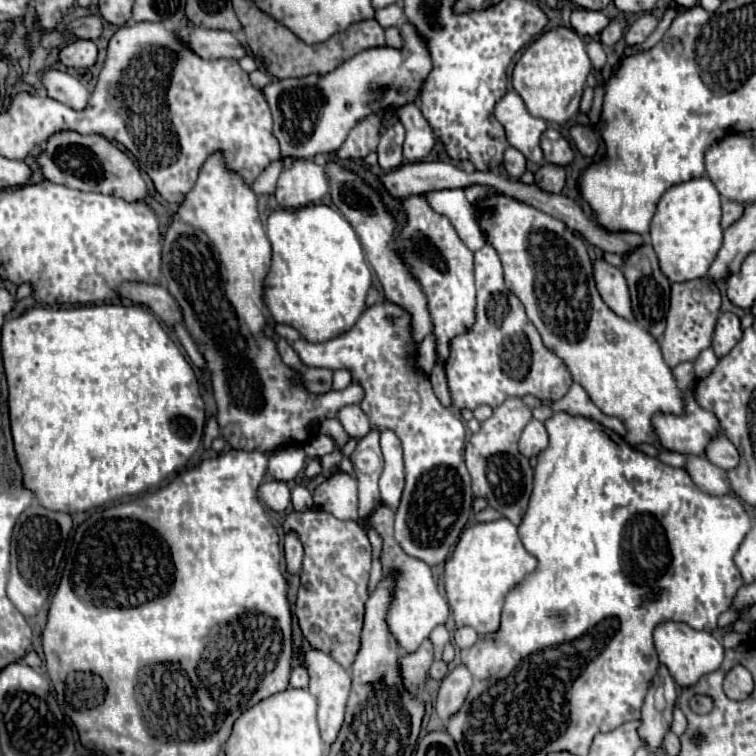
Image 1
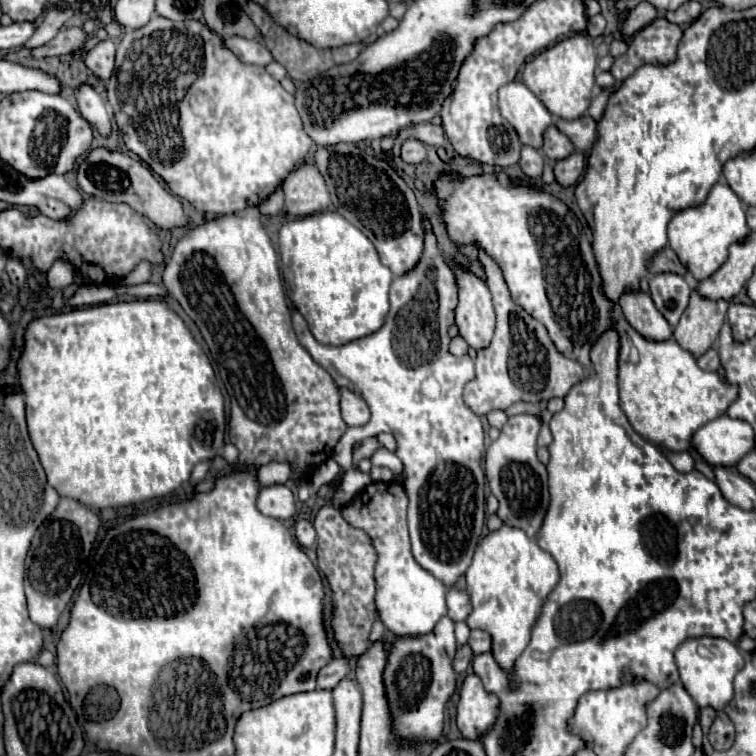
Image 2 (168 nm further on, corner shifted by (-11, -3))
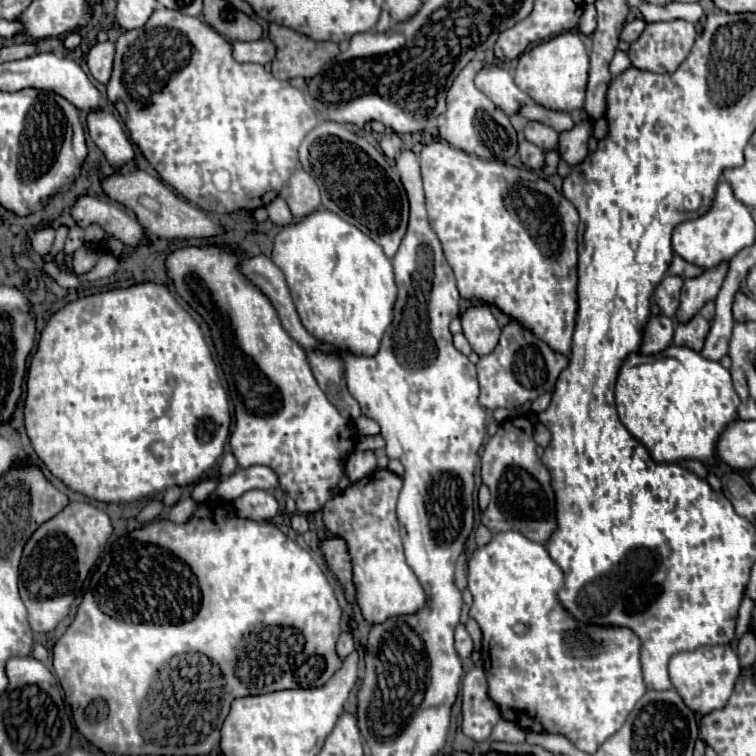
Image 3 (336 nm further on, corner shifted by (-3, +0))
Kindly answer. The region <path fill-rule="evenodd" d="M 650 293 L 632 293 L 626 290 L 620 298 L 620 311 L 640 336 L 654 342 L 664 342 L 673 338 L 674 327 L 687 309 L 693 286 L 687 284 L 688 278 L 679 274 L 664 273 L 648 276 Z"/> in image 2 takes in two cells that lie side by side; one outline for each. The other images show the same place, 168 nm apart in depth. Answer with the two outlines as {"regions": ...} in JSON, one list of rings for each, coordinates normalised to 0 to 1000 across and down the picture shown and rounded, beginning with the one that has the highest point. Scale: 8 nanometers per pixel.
{"regions":[[[[878,361],[857,365],[860,392],[869,410],[877,415],[888,433],[901,422],[909,409],[917,378],[909,376],[910,368],[898,362]]],[[[828,384],[820,394],[820,411],[847,444],[865,452],[890,447],[892,433],[869,410],[860,388],[836,388]]]]}

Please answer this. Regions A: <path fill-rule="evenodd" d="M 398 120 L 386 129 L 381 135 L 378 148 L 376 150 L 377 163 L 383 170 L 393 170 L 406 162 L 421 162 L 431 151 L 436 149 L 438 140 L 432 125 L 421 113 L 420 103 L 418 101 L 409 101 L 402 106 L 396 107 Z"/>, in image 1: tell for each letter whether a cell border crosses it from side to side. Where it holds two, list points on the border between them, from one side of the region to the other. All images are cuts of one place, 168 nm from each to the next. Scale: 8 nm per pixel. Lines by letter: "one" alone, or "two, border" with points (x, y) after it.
A: two, border (398, 119), (404, 130), (402, 141), (402, 157), (404, 161)

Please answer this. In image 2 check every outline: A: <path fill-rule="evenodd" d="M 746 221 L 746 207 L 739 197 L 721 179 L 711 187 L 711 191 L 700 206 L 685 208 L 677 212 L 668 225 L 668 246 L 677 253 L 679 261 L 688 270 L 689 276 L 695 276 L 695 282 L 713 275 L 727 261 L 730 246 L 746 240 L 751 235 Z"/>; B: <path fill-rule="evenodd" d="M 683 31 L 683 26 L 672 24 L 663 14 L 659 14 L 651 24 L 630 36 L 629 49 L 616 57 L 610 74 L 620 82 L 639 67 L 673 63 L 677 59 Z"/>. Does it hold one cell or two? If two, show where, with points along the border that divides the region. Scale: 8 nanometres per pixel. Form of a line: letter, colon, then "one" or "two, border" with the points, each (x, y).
A: one
B: one

